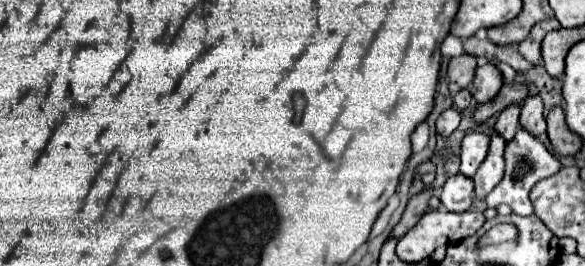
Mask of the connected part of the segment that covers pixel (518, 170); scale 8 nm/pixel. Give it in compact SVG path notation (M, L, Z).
M519 128L517 136L513 138L513 142L507 144L505 148L505 162L507 162L507 168L505 168L505 176L503 180L487 194L485 202L489 204L489 208L497 208L499 204L509 204L513 208L515 214L519 216L529 216L533 214L533 204L529 200L529 192L533 188L533 184L537 184L539 180L555 174L561 164L559 160L547 150L547 146L543 146L535 136L531 136L529 132L525 132L523 128Z

